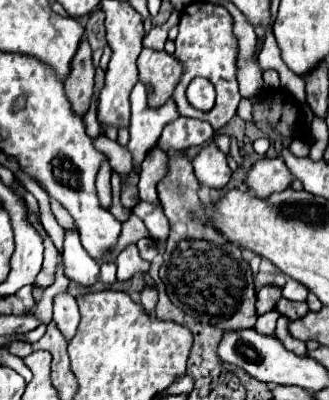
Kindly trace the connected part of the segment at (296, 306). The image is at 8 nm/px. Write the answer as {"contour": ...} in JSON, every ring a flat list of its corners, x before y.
{"contour":[[280,297,274,309,276,309,282,317,286,317,286,319,290,319,290,321,296,321,296,319,300,319,300,317,306,315,308,305,306,305,306,303,294,303,294,301,288,301,288,299]]}

